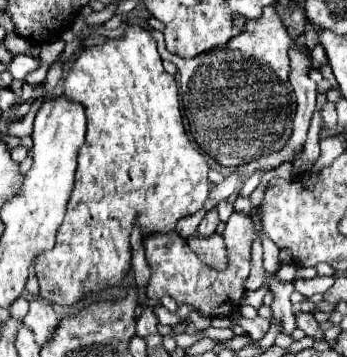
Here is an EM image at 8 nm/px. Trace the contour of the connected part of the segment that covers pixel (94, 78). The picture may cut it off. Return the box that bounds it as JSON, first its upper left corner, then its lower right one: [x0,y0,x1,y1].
[36,23,316,307]

